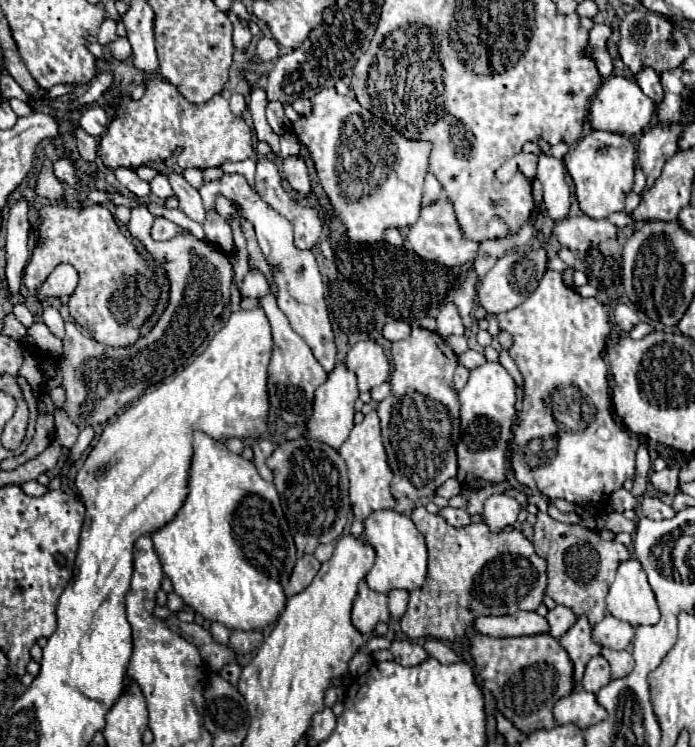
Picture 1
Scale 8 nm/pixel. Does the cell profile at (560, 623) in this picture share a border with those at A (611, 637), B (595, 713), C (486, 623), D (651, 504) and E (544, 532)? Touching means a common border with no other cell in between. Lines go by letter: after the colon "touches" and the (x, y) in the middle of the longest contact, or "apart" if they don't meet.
A: apart
B: apart
C: touches (547, 623)
D: apart
E: touches (568, 608)

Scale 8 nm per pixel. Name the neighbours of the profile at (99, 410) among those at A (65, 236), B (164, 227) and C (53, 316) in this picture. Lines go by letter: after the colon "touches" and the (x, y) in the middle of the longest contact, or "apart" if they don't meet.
A: touches (109, 345)
B: touches (164, 240)
C: touches (64, 330)

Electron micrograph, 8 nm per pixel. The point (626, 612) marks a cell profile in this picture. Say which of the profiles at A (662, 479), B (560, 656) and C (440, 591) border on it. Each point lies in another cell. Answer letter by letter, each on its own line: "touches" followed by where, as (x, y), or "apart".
A: apart
B: apart
C: apart

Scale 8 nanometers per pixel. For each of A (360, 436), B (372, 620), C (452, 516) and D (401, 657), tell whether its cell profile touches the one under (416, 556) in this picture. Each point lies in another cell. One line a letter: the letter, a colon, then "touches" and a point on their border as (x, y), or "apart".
A: touches (377, 509)
B: touches (373, 589)
C: apart
D: apart

